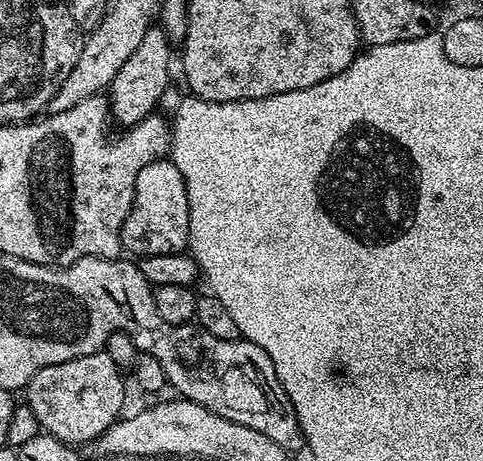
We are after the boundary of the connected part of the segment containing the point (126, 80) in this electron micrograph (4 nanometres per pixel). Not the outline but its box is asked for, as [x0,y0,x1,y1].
[108,24,172,128]

